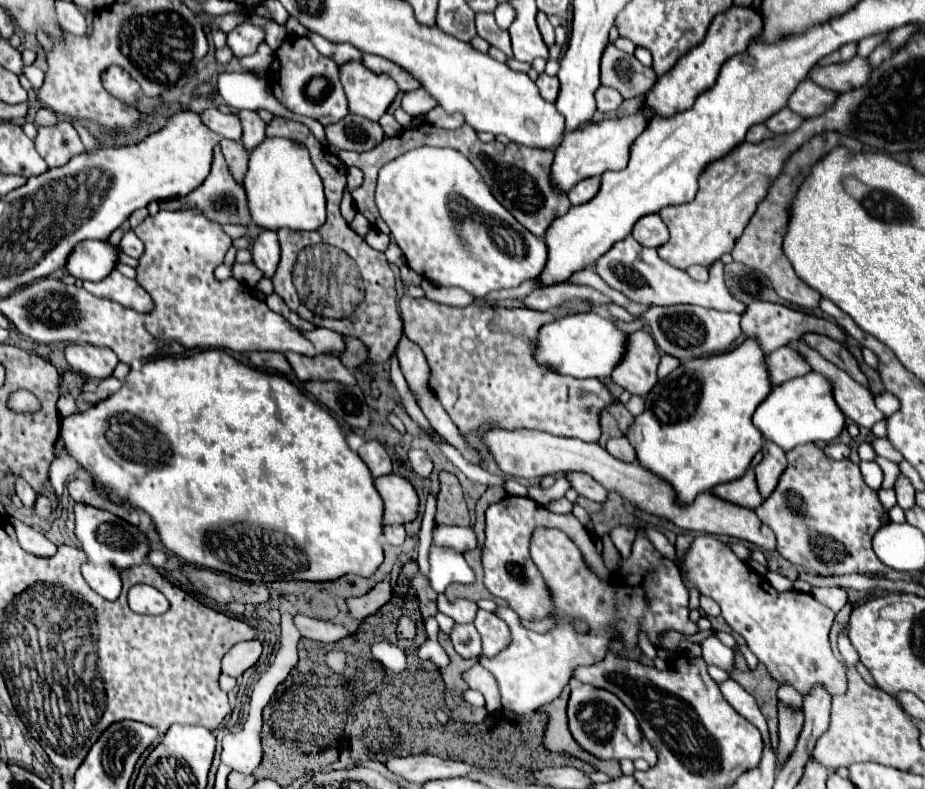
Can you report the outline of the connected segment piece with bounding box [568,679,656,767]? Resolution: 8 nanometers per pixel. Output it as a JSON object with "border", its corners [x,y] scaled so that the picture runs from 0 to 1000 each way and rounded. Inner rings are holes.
{"border":[[[618,861],[618,881],[614,891],[614,916],[621,937],[646,962],[698,962],[703,972],[709,970],[709,952],[694,932],[685,904],[659,876]]]}

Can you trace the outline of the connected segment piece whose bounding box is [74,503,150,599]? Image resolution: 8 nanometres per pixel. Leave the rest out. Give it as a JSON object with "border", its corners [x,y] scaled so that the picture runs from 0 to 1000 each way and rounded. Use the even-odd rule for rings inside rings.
{"border":[[[82,638],[80,650],[82,650],[80,678],[86,688],[86,693],[95,703],[95,711],[89,719],[89,729],[91,729],[93,739],[106,754],[110,754],[112,759],[125,759],[130,754],[130,744],[132,744],[128,724],[156,714],[156,708],[162,698],[160,681],[149,668],[136,663],[134,658],[128,658],[125,653],[119,653],[112,648],[102,648],[102,643],[89,643]]]}

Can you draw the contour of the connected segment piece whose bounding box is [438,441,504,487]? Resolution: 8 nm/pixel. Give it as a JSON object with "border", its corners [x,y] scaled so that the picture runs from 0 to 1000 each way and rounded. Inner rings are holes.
{"border":[[[476,559],[474,567],[476,567],[476,572],[478,572],[506,607],[510,607],[510,610],[515,610],[515,612],[523,612],[523,615],[541,615],[541,617],[545,617],[545,607],[543,607],[543,605],[532,602],[530,597],[525,597],[525,594],[521,594],[521,592],[517,592],[517,589],[510,589],[510,587],[502,584],[491,567],[486,567],[486,564],[478,561],[478,559]]]}

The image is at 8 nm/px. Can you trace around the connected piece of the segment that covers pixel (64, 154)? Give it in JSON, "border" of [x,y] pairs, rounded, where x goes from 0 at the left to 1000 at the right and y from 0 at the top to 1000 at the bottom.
{"border":[[[63,153],[54,161],[41,161],[37,181],[39,191],[52,207],[52,212],[65,212],[67,207],[74,207],[80,196],[93,191],[76,153]]]}

